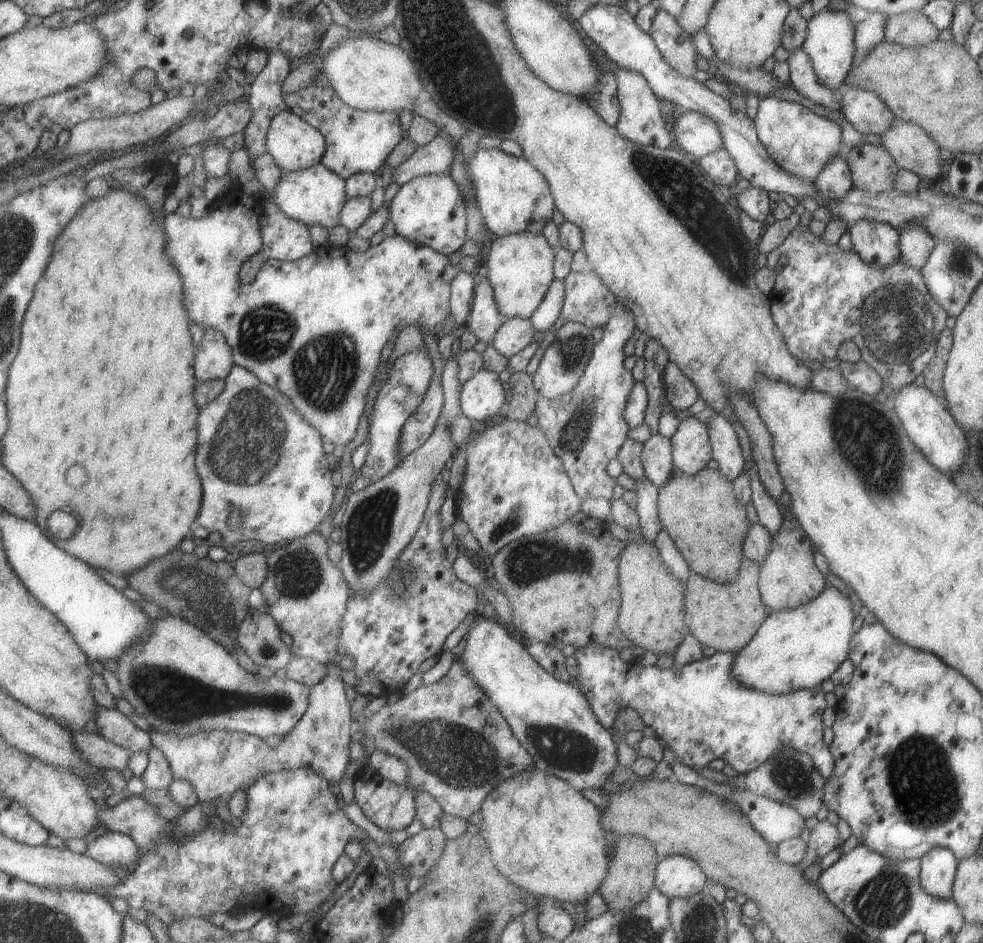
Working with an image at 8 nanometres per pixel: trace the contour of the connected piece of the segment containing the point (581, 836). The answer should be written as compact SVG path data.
M537 766L526 769L498 787L487 796L481 810L481 830L496 863L497 869L521 889L539 897L573 904L581 904L594 892L608 872L605 856L605 838L599 824L597 808L567 780L551 775Z

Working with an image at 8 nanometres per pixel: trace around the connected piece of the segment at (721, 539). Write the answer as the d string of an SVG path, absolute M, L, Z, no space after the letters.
M673 467L668 480L658 488L656 497L657 519L660 526L671 538L679 555L685 558L689 570L717 583L729 583L737 577L740 561L743 558L742 541L751 524L744 507L733 497L732 482L727 481L717 469L707 467L695 475L684 474Z

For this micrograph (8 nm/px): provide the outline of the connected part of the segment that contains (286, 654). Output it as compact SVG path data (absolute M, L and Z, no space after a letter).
M264 609L252 610L239 628L239 646L259 666L287 669L295 658L283 642L278 621Z

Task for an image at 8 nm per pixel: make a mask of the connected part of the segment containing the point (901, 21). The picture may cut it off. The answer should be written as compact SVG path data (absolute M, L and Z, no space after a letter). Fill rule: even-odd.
M906 11L888 16L883 42L903 47L924 46L935 41L938 32L922 11Z

